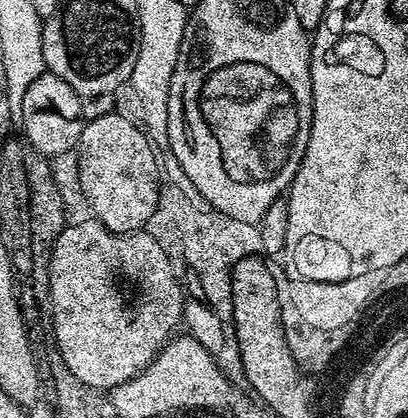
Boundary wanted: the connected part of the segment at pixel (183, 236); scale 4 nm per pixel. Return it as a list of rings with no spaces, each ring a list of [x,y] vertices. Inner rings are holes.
[[[166,179],[157,193],[157,209],[151,214],[147,231],[166,252],[177,256],[197,275],[204,303],[216,311],[219,319],[233,319],[231,300],[232,267],[240,259],[261,252],[261,229],[251,222],[238,222],[202,203],[186,185]]]

